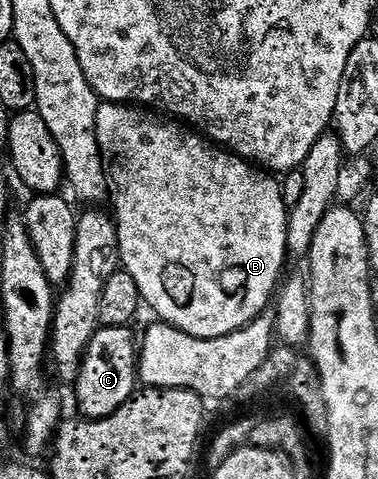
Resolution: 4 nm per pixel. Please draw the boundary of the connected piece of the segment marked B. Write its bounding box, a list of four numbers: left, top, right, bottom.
[97,102,290,339]

